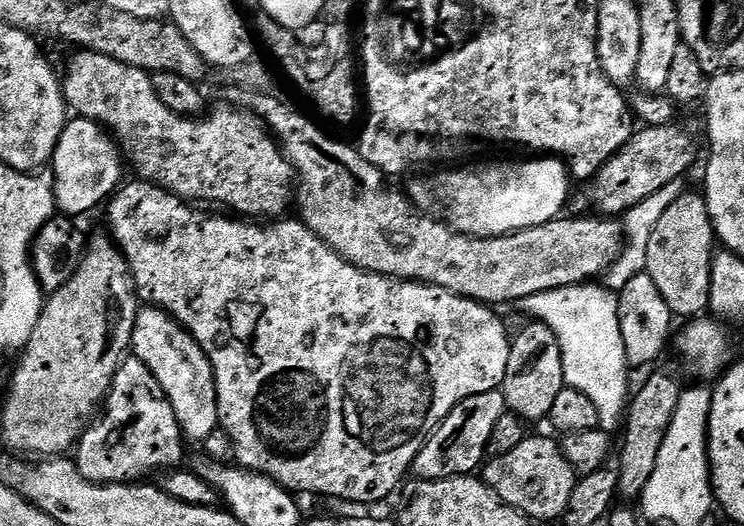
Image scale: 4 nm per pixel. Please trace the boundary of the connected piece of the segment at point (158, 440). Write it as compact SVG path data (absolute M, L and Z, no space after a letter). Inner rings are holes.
M128 354L118 366L112 384L108 387L102 411L89 423L80 435L80 439L76 441L74 459L82 478L99 484L130 484L151 477L148 476L151 472L179 469L183 465L180 463L184 460L184 443L186 443L185 434L174 414L174 406L170 406L166 398L166 390L162 390L158 378L154 378L150 366L146 366L142 358Z

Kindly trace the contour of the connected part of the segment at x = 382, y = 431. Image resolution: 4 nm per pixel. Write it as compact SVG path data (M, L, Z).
M135 182L136 184L125 183L107 201L108 208L108 224L110 235L116 241L116 245L120 247L120 253L128 259L128 265L132 271L132 276L136 280L136 294L141 301L148 306L159 306L172 315L180 325L188 329L189 334L198 342L198 346L202 346L202 350L208 356L208 360L212 363L212 373L216 379L216 401L218 402L218 418L220 419L220 428L222 432L232 439L232 448L236 451L234 457L235 463L241 468L249 468L252 472L257 472L263 476L269 476L271 480L277 480L283 488L288 489L293 494L301 494L300 492L313 492L316 496L341 496L344 500L349 500L352 504L376 504L379 500L384 500L400 483L407 477L412 470L412 463L418 458L418 454L422 450L422 446L426 446L426 442L436 432L436 427L448 417L450 410L454 410L454 406L458 406L458 402L462 402L466 398L470 398L474 394L486 394L487 392L495 392L503 385L506 378L506 366L510 362L510 350L512 342L510 339L510 331L495 316L493 309L487 304L480 303L479 300L468 300L465 296L455 296L450 290L442 290L436 288L433 284L418 284L414 280L393 280L390 276L379 276L376 272L367 272L364 268L354 266L350 261L342 259L340 255L331 248L326 242L322 242L312 233L308 227L299 219L280 218L275 222L268 222L263 228L263 223L249 222L244 218L233 218L228 214L220 214L224 216L211 216L208 212L195 212L191 203L185 202L179 196L174 196L164 188L158 188L154 184L147 182Z

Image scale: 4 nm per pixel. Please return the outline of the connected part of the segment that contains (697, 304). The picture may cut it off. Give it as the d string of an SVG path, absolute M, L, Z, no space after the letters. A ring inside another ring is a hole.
M685 190L662 214L658 226L654 226L654 234L650 234L650 246L646 250L646 274L654 286L658 286L673 317L700 318L709 311L712 258L717 248L708 201L699 191Z

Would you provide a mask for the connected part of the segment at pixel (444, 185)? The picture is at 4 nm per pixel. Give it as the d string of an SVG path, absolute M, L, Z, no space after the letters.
M520 158L517 164L480 164L484 162L476 162L473 168L464 168L461 172L448 172L452 170L440 170L437 176L420 176L412 185L409 186L407 195L410 197L411 203L415 205L419 211L433 216L435 220L443 220L449 228L455 232L461 232L467 236L508 236L511 232L521 232L527 228L534 226L542 226L546 222L557 219L565 211L569 202L570 189L568 190L568 180L570 181L570 173L567 164L560 158Z

